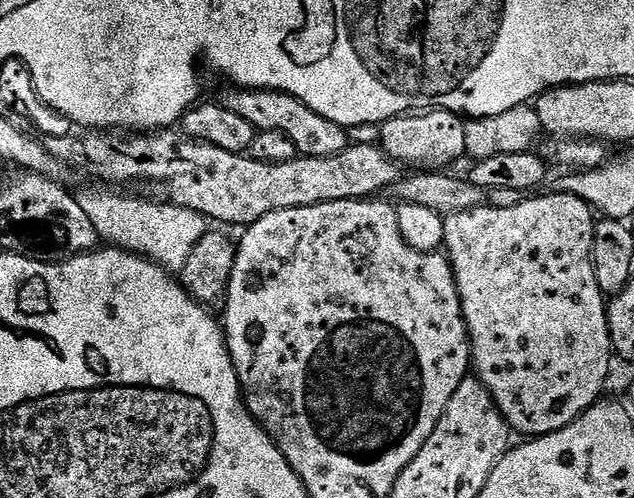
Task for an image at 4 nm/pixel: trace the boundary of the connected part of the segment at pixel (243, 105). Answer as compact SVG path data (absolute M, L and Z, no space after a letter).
M227 88L221 98L221 104L229 112L241 116L241 120L249 120L256 131L272 130L282 132L293 140L293 148L304 158L317 156L337 156L349 144L348 131L338 126L333 120L325 120L313 108L309 108L292 94L280 90L244 90L242 88Z

